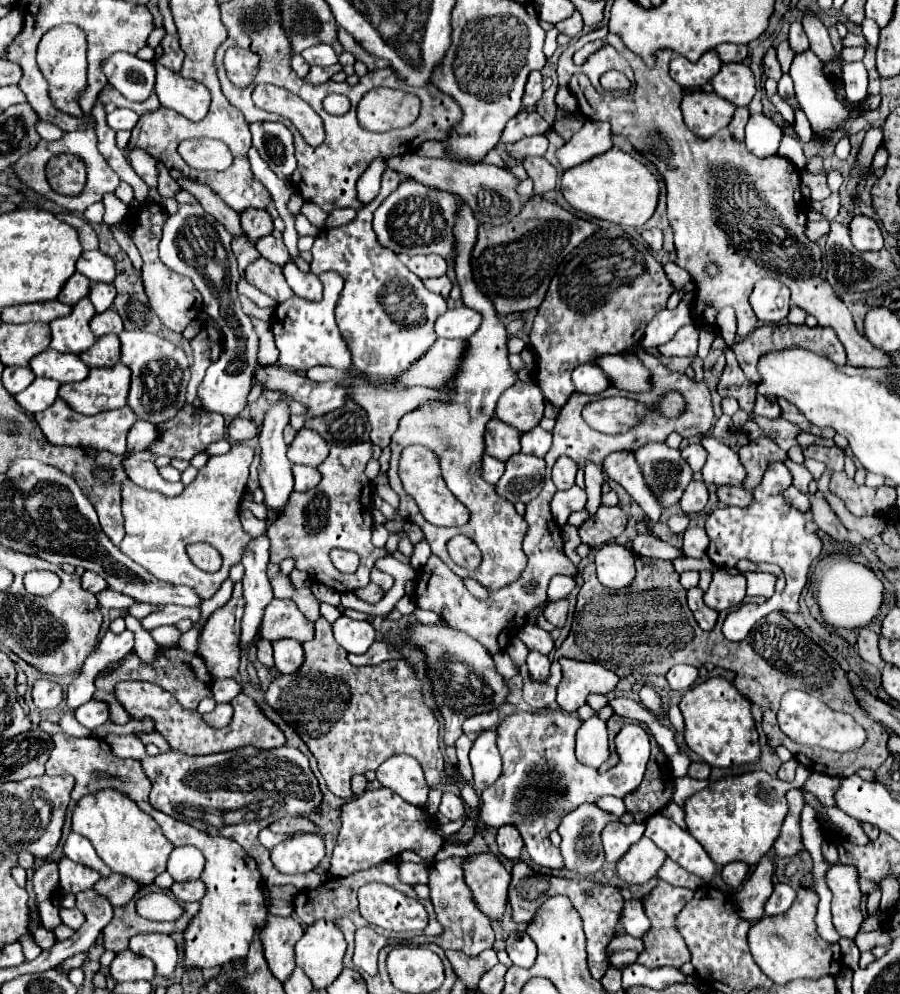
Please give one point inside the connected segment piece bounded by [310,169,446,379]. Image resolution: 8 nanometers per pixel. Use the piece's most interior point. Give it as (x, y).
(386, 315)

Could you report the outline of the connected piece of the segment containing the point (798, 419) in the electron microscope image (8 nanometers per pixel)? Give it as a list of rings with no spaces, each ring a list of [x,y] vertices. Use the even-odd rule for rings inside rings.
[[[778,399],[778,403],[780,403],[780,407],[782,407],[782,417],[784,419],[788,419],[788,421],[792,421],[792,423],[796,423],[802,431],[808,431],[808,433],[814,433],[814,435],[822,435],[822,437],[834,437],[836,435],[836,431],[834,429],[828,429],[828,427],[818,427],[818,425],[812,425],[792,403],[788,403],[788,401],[784,401],[784,399]]]

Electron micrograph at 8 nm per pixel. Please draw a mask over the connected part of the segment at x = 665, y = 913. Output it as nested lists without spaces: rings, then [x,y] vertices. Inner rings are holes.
[[[658,881],[658,885],[652,889],[652,893],[644,899],[644,911],[652,921],[650,931],[644,935],[644,951],[638,955],[638,963],[642,963],[644,967],[682,967],[686,961],[690,961],[690,953],[688,947],[684,943],[684,939],[680,937],[680,931],[676,929],[676,917],[678,913],[684,909],[684,905],[692,899],[694,891],[692,889],[684,889],[684,887],[676,887],[670,885],[666,881]]]

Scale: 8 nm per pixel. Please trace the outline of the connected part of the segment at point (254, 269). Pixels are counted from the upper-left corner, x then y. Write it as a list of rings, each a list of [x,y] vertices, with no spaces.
[[[258,257],[256,261],[252,261],[252,265],[248,265],[248,269],[244,271],[244,277],[250,285],[274,297],[276,301],[286,301],[288,297],[294,295],[282,275],[282,267],[276,263],[270,263],[264,257]]]

